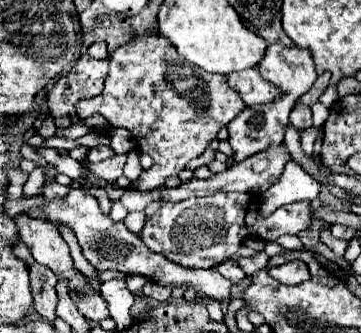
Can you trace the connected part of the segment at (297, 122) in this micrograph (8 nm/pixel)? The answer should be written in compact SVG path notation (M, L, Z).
M295 107L291 111L291 125L297 129L309 129L313 127L313 119L311 119L311 109L309 107Z

